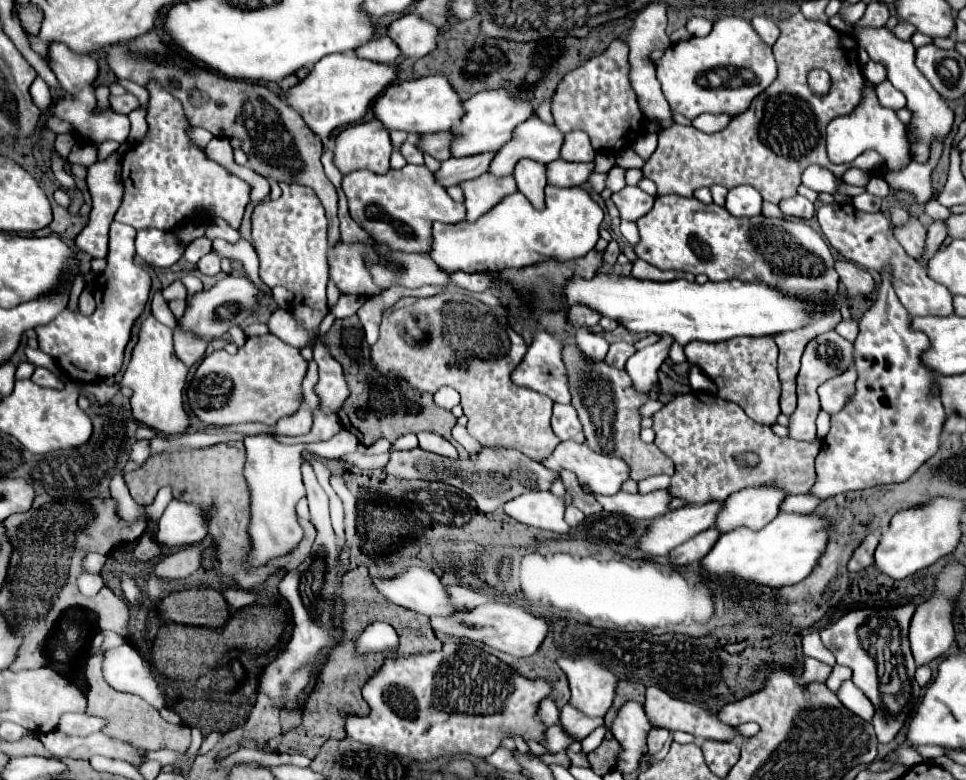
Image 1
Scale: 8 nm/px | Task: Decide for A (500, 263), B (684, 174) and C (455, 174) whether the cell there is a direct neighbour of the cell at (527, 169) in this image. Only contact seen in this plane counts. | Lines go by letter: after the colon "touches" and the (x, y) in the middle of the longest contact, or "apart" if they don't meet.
A: touches (530, 201)
B: apart
C: apart

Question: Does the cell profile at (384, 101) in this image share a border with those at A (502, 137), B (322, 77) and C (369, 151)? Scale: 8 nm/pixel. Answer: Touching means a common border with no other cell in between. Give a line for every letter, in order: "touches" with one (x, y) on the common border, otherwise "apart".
A: touches (460, 117)
B: touches (380, 93)
C: touches (382, 124)

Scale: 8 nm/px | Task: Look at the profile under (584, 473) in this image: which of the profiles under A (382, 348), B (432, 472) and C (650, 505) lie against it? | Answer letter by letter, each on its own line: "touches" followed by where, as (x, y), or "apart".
A: touches (552, 452)
B: touches (548, 467)
C: touches (607, 495)

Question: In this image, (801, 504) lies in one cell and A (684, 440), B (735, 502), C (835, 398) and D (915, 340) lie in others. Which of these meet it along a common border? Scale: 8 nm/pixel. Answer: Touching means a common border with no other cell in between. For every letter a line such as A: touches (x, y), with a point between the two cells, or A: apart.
A: touches (798, 493)
B: touches (781, 502)
C: apart
D: touches (813, 496)

